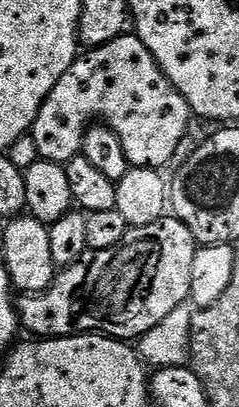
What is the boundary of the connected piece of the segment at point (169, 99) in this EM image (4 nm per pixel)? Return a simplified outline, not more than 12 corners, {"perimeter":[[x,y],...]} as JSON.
{"perimeter":[[126,34],[78,55],[31,135],[64,166],[86,128],[161,170],[191,113]]}

